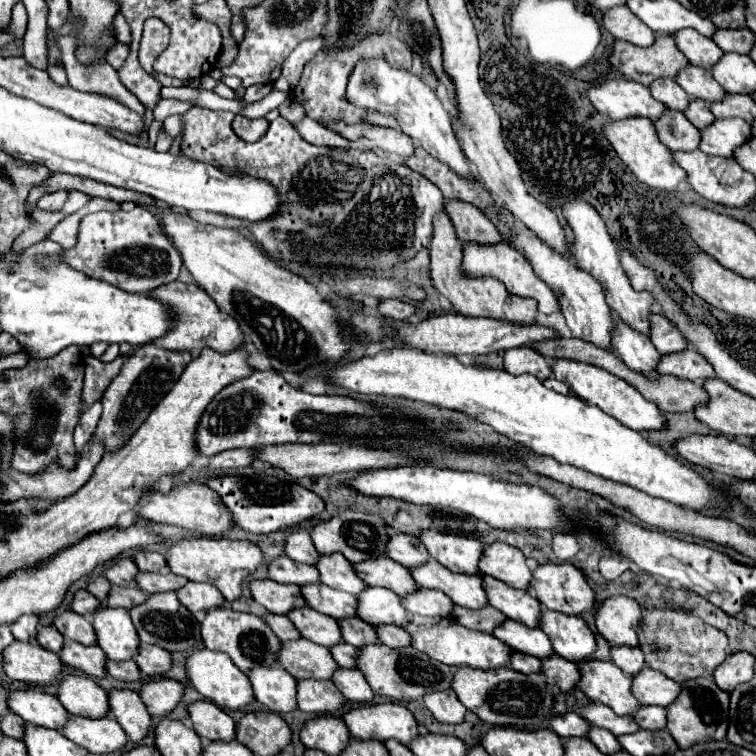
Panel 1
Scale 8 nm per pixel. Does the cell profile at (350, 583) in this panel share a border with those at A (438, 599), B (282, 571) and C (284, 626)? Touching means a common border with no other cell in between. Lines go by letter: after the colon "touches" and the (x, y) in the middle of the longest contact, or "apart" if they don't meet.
A: apart
B: touches (317, 572)
C: apart

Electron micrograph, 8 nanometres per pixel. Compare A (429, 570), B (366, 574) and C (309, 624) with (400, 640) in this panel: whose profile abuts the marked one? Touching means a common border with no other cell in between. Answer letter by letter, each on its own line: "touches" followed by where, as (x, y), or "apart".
A: apart
B: apart
C: apart

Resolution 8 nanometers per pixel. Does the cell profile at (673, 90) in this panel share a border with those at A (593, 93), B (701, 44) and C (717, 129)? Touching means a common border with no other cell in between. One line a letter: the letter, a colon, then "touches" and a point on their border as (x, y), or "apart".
A: touches (655, 98)
B: apart
C: apart

